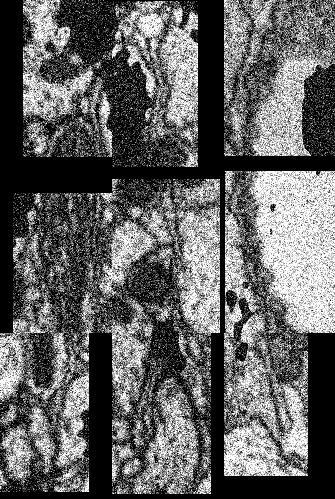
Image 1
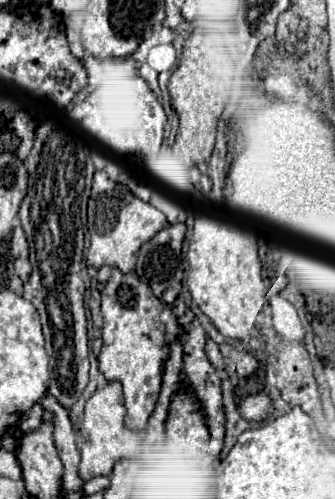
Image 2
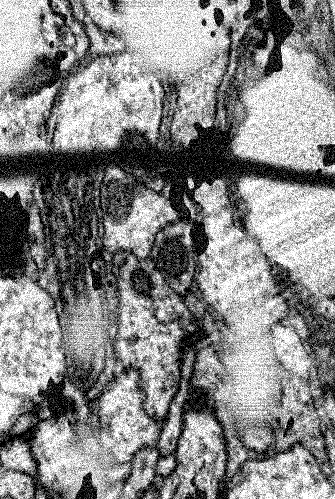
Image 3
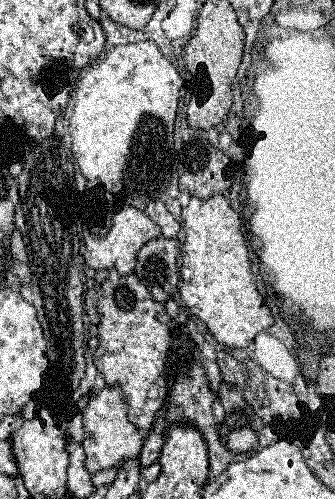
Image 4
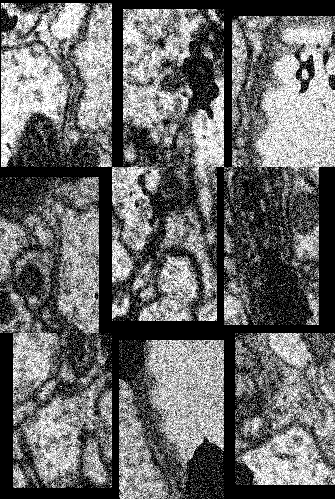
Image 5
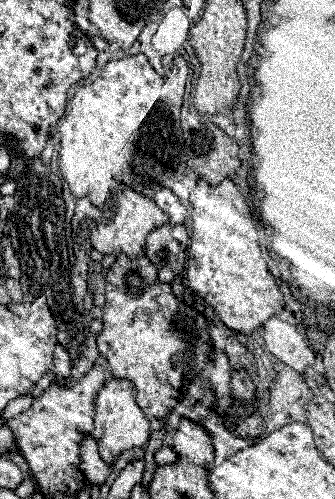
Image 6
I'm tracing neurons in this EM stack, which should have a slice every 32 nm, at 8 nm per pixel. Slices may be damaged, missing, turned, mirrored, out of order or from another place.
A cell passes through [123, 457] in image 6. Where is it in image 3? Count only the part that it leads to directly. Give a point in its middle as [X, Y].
[120, 473]

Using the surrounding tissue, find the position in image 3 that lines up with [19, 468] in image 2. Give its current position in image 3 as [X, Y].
[36, 462]

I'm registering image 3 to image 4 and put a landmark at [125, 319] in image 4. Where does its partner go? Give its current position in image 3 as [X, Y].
[142, 304]

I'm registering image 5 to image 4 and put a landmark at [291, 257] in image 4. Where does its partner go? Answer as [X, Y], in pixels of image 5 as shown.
[187, 430]

